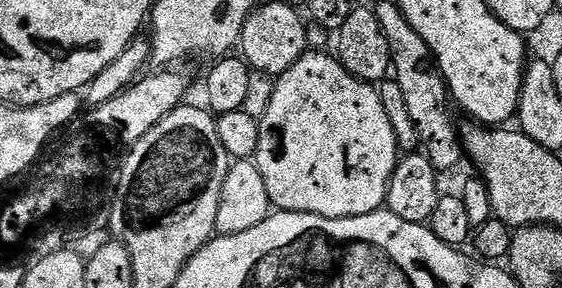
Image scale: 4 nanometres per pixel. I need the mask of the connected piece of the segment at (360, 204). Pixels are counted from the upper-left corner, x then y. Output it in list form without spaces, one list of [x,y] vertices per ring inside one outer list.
[[[308,50],[288,70],[275,77],[270,106],[266,106],[266,114],[259,121],[260,137],[258,138],[258,150],[254,157],[258,170],[262,174],[262,182],[266,182],[266,194],[270,194],[273,209],[281,212],[318,214],[331,220],[341,220],[379,212],[385,207],[390,178],[396,169],[398,151],[396,152],[396,128],[392,125],[391,118],[388,117],[388,108],[384,105],[383,98],[375,90],[377,89],[371,83],[359,80],[354,74],[348,72],[335,55],[327,56],[324,52],[313,52],[313,50]]]

